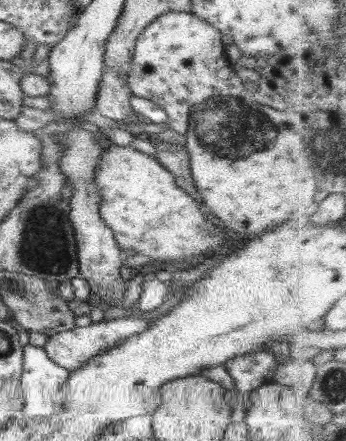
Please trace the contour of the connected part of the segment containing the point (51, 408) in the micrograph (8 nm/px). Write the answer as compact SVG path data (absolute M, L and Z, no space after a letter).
M29 344L23 347L22 375L18 391L24 397L23 412L31 419L45 419L51 415L59 415L65 403L65 394L61 388L66 383L70 371L57 366L44 351L44 348Z

